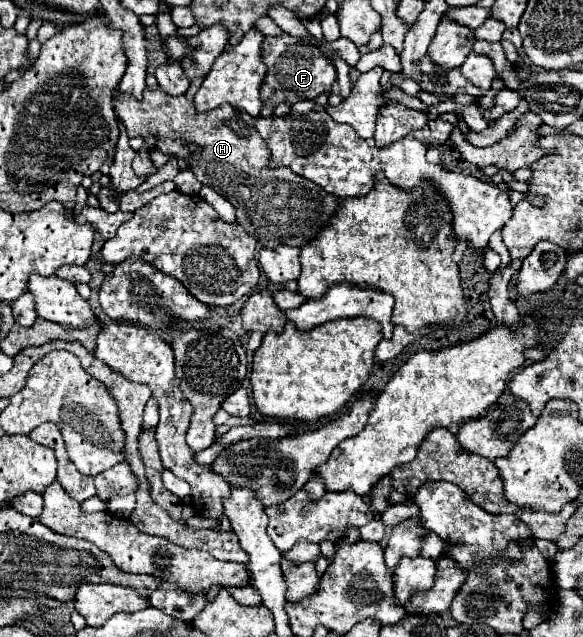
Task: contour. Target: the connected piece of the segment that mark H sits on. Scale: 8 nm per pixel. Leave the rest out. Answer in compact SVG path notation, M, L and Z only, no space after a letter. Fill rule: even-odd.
M145 90L143 100L131 98L129 94L115 94L113 106L117 118L125 124L129 138L147 138L155 134L159 138L155 148L189 162L189 168L201 184L215 188L215 192L225 196L237 208L237 222L247 234L253 234L261 246L277 248L287 244L303 248L313 242L333 220L339 208L339 196L327 194L319 184L293 174L287 166L269 168L271 150L267 142L263 142L255 130L241 136L227 124L227 120L239 118L231 104L223 104L209 112L185 114L181 98L183 96L167 96L161 90ZM189 146L197 146L197 150L191 152Z

